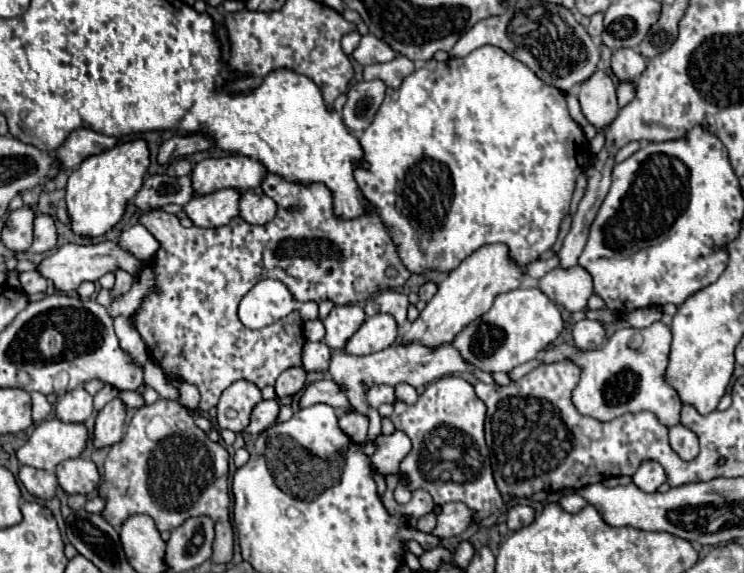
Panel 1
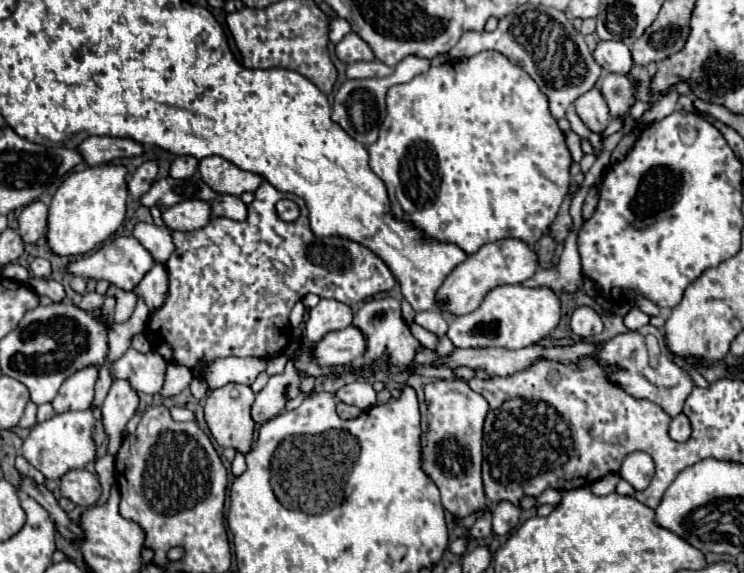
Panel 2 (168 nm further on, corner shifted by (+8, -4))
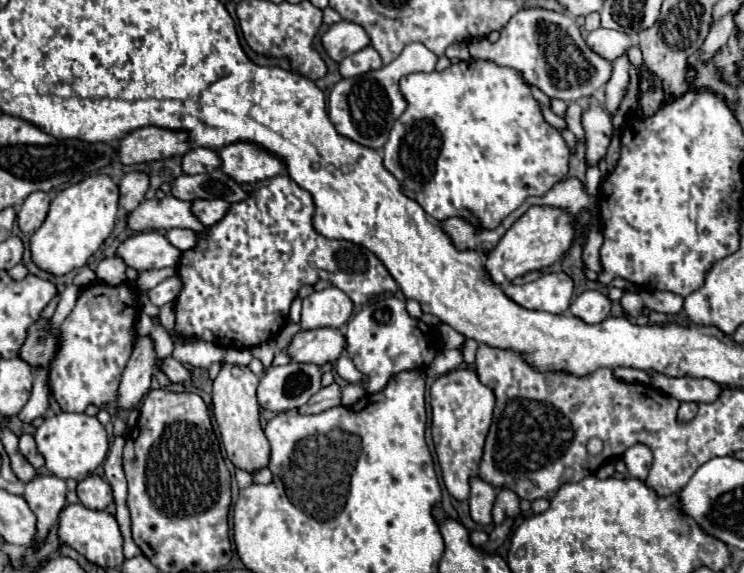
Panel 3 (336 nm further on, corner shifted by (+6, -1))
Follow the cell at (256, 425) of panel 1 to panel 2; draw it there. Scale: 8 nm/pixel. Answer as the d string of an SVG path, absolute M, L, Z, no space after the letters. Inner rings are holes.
M291 363L279 375L271 375L267 385L255 395L251 417L255 423L265 423L285 409L287 399L301 395L301 377Z

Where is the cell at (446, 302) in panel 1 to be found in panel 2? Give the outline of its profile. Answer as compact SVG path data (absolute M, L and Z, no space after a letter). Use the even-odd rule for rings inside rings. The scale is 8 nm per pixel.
M499 239L483 245L477 253L469 255L461 265L457 265L443 283L443 287L439 289L439 299L447 301L443 307L447 313L465 315L475 311L491 289L509 283L523 283L535 271L537 271L537 251L531 245L527 245L521 239Z

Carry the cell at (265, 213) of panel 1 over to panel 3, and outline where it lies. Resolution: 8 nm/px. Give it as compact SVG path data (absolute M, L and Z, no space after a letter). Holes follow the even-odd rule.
M195 200L193 212L203 222L203 226L213 226L229 210L227 200Z

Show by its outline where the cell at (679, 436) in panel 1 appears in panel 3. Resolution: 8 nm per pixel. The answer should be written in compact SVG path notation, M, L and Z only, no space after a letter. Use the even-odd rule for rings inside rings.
M683 402L681 408L679 408L679 414L677 414L677 420L679 422L691 422L697 414L697 404L695 402Z

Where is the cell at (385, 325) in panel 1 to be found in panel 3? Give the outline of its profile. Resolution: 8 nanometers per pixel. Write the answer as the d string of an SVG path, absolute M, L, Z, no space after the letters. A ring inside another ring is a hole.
M317 328L317 330L301 330L291 340L287 348L291 360L295 362L311 362L323 366L327 362L337 362L347 348L345 334L337 328Z

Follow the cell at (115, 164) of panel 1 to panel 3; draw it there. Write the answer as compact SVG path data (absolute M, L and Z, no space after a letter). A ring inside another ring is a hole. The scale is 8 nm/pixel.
M107 174L87 176L81 182L61 190L53 198L43 226L31 238L33 262L41 270L47 270L55 276L85 266L89 256L97 252L105 238L113 232L117 208L119 208L119 186Z

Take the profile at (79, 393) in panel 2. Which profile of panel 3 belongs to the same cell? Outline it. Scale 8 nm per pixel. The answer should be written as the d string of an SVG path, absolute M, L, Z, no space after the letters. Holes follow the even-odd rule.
M93 282L81 290L77 306L59 328L61 348L49 374L51 394L63 412L85 412L89 404L101 406L115 400L123 368L133 350L133 324L139 310L135 288L127 282L119 286Z

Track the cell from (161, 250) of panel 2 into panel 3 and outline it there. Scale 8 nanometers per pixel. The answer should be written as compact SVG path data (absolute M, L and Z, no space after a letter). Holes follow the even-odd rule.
M173 228L169 232L165 232L167 240L171 240L171 244L175 244L175 248L179 248L181 252L189 250L195 246L197 238L195 238L195 232L193 230L185 230L185 228Z

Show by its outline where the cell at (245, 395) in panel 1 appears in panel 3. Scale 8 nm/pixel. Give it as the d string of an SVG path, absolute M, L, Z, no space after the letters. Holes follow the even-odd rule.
M225 364L213 382L213 414L223 438L229 460L247 472L267 466L269 462L269 442L259 426L259 404L257 404L257 382L259 378L247 366Z

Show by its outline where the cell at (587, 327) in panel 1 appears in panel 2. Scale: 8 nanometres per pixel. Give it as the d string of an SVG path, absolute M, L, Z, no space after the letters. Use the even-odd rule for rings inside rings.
M577 307L571 317L571 329L581 339L593 339L603 331L603 321L593 307Z

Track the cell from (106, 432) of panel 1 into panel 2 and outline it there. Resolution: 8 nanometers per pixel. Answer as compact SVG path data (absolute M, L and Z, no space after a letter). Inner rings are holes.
M125 379L113 381L113 385L105 397L105 403L101 407L103 425L109 435L109 453L111 455L117 455L117 451L121 447L121 431L125 429L127 421L137 413L139 401L141 399L129 381L125 381Z

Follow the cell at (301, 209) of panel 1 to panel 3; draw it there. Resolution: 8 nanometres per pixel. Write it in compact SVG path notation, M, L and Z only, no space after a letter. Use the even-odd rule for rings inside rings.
M279 174L255 184L255 188L259 188L255 200L231 204L229 212L217 224L197 232L197 246L181 254L177 276L181 278L183 288L175 300L175 336L215 342L223 348L255 348L275 340L287 322L291 302L301 286L313 286L319 280L327 280L331 286L343 290L355 304L365 304L373 296L397 290L397 282L373 252L347 240L323 238L313 230L313 198L289 176Z

